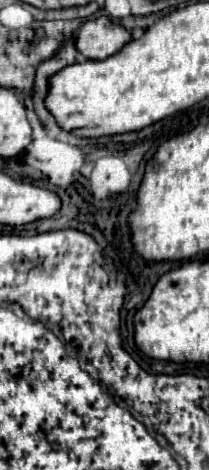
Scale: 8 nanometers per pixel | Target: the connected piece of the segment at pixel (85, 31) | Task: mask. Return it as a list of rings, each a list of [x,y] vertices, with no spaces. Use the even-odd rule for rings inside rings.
[[[96,17],[82,23],[76,33],[76,49],[84,59],[108,59],[130,41],[130,31],[108,17]]]

